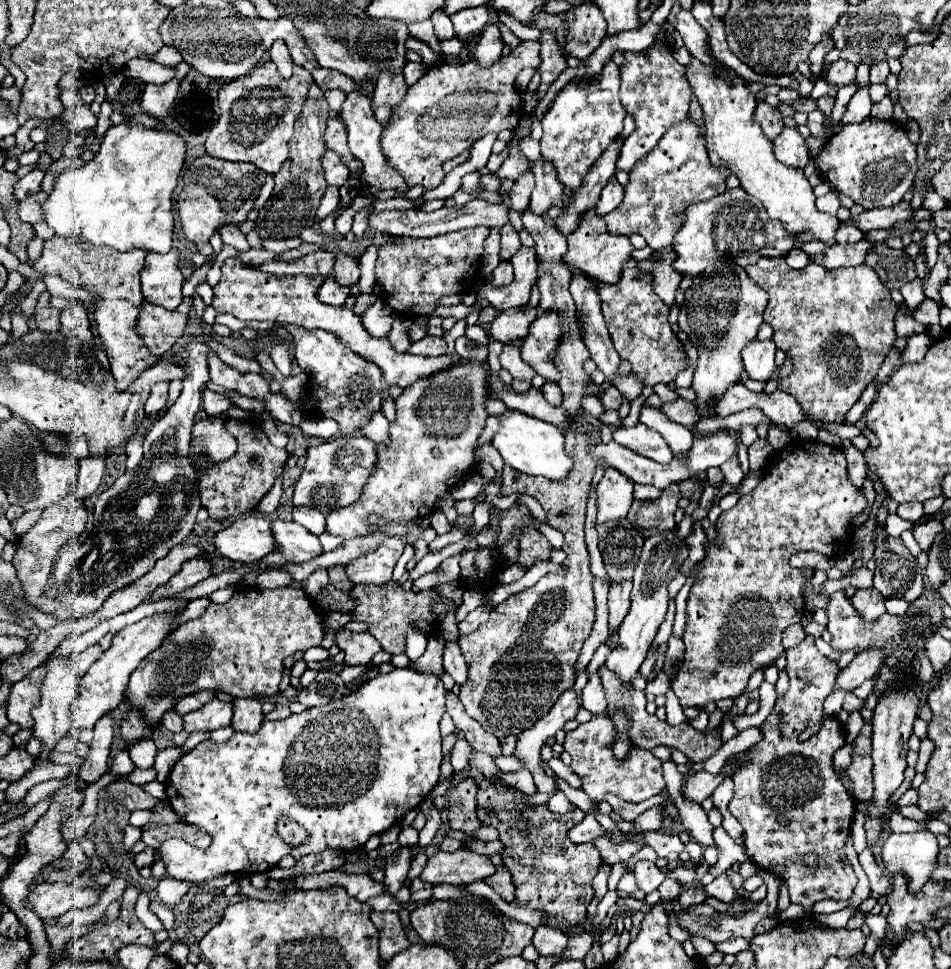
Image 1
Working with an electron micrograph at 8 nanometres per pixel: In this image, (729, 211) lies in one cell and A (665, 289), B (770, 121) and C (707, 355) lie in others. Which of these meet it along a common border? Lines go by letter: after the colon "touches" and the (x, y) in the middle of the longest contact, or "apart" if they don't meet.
A: touches (673, 261)
B: apart
C: touches (718, 266)

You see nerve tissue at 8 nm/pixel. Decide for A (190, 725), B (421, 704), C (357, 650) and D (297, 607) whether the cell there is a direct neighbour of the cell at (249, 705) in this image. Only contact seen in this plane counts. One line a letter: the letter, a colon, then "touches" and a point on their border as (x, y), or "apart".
A: touches (233, 712)
B: touches (249, 731)
C: apart
D: touches (248, 697)

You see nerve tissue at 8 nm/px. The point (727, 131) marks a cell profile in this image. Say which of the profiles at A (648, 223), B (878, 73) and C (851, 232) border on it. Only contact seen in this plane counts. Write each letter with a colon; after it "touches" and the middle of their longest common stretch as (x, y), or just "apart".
A: touches (710, 158)
B: apart
C: touches (835, 233)

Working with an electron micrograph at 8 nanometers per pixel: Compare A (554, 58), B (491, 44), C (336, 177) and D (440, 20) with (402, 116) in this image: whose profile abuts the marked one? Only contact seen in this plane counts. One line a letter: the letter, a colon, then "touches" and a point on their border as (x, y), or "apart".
A: touches (540, 55)
B: touches (478, 62)
C: apart
D: apart

